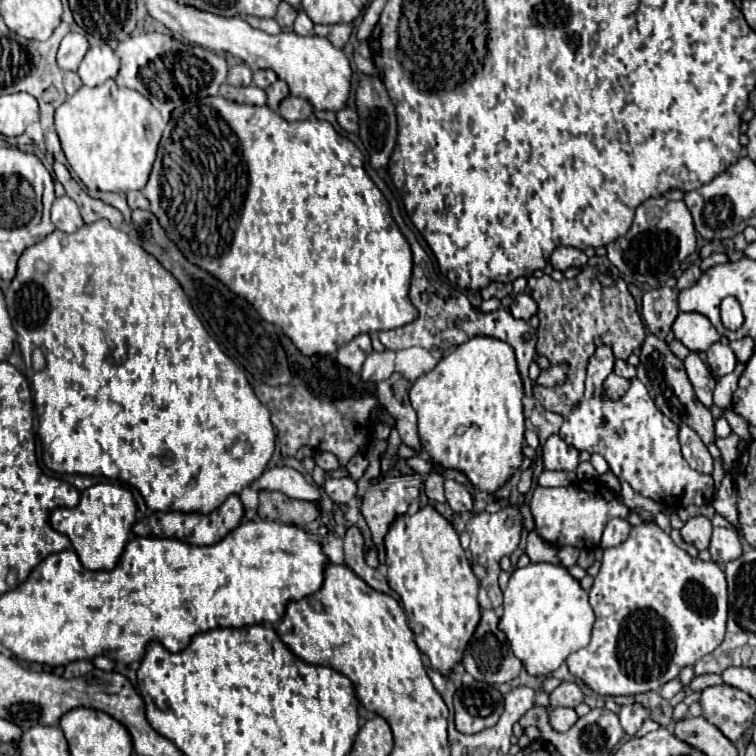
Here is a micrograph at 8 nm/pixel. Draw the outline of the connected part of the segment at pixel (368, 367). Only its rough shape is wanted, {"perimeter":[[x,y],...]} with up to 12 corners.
{"perimeter":[[393,350],[367,356],[361,378],[381,382],[393,374]]}

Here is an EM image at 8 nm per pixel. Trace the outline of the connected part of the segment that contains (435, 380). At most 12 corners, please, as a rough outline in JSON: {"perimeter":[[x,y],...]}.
{"perimeter":[[477,336],[409,392],[429,456],[489,494],[521,466],[515,350]]}

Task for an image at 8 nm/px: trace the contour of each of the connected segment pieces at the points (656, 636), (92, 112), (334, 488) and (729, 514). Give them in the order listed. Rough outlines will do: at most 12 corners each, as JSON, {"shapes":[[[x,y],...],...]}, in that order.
{"shapes":[[[655,524],[605,548],[601,696],[659,690],[725,638],[727,582]],[[81,86],[55,110],[89,190],[143,190],[165,122],[137,90]],[[335,478],[323,484],[325,494],[347,504],[357,494],[351,478]],[[731,476],[721,480],[715,494],[715,510],[737,522],[735,484]]]}

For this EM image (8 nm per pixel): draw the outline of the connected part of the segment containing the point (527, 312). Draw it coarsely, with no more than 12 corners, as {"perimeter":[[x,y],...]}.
{"perimeter":[[517,294],[511,314],[529,320],[537,314],[537,302],[529,294]]}

